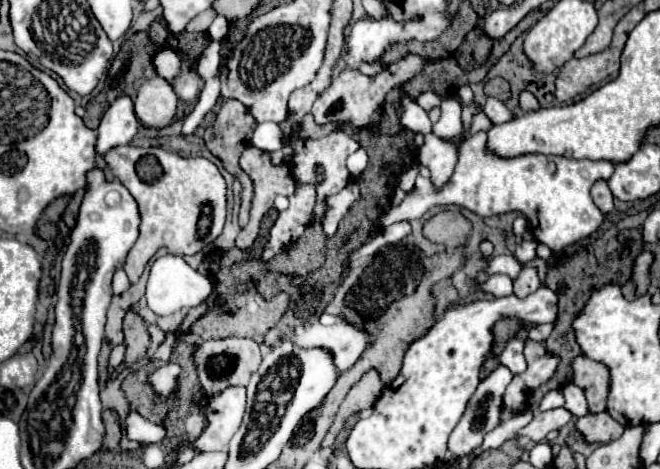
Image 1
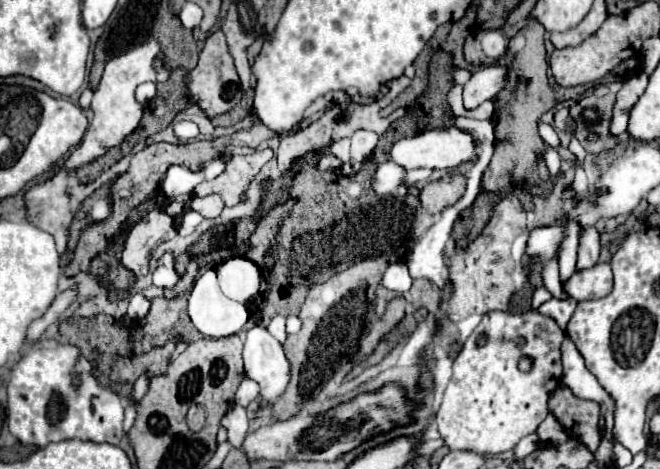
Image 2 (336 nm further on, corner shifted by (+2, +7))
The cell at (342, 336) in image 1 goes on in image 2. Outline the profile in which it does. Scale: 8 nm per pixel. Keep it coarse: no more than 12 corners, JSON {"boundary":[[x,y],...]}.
{"boundary":[[274,316],[268,332],[284,342],[286,334],[286,318]]}

